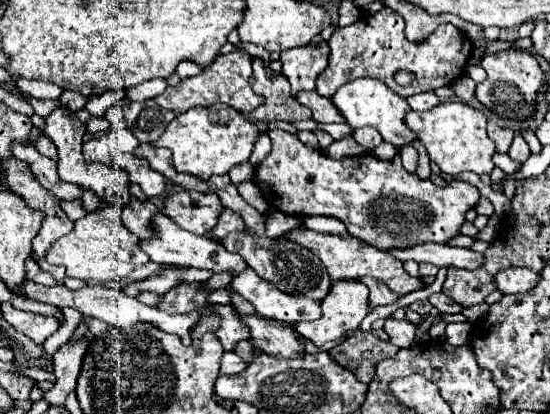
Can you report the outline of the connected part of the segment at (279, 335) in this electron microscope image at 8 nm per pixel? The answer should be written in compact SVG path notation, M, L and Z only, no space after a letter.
M242 316L250 328L250 340L262 352L282 358L298 358L304 354L304 346L296 340L296 332L288 324L268 322L260 316Z

